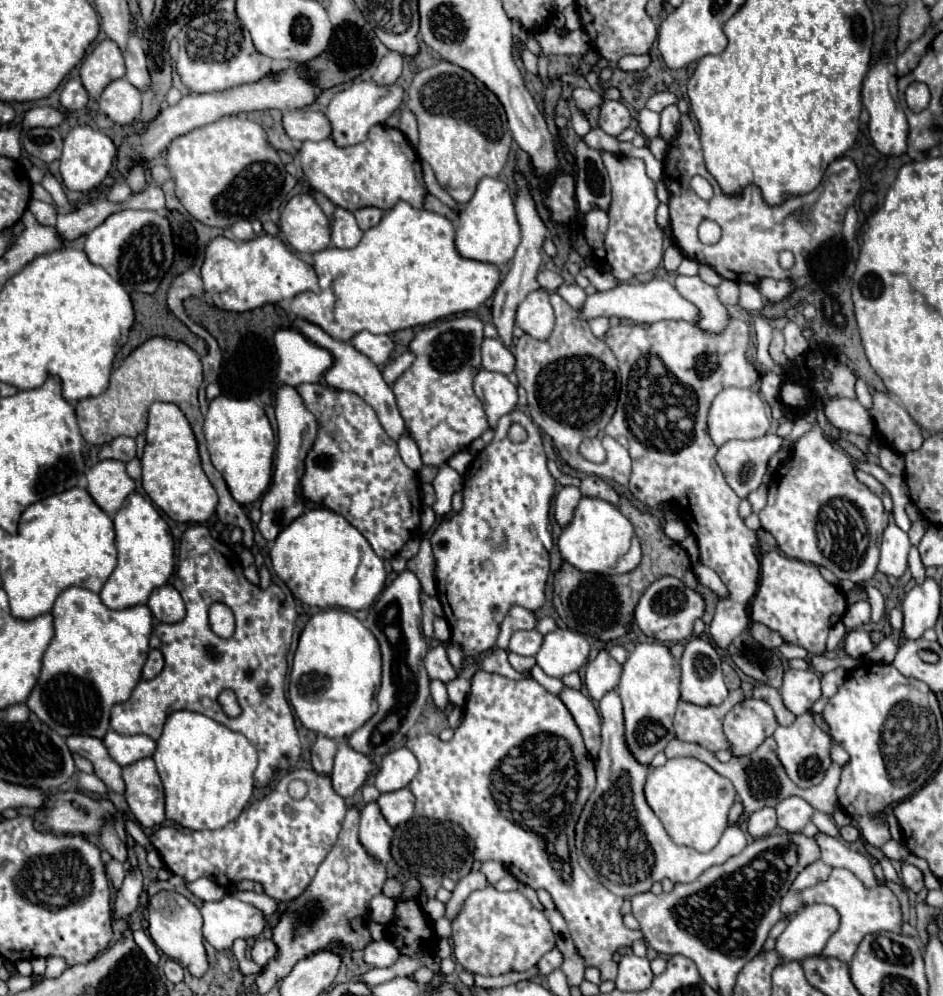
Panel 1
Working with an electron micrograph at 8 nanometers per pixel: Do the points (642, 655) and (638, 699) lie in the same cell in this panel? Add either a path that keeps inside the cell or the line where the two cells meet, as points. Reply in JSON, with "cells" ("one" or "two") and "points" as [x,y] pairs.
{"cells":"one","points":[[648,680]]}

